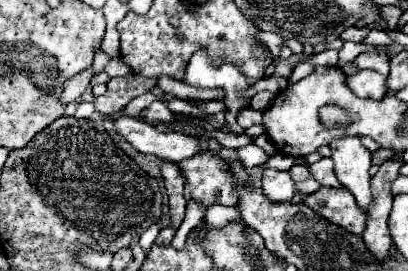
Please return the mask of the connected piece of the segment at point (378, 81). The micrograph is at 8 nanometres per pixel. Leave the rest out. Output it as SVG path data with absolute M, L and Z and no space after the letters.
M359 70L351 76L347 76L347 86L359 96L359 98L383 98L387 94L385 76L381 76L375 70Z

